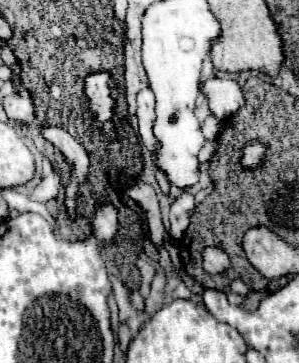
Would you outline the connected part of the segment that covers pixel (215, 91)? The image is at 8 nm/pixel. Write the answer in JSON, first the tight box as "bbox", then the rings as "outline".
{"bbox":[207,78,243,120],"outline":[[[213,78],[207,80],[207,100],[211,112],[221,120],[235,114],[243,106],[243,92],[235,80]]]}

